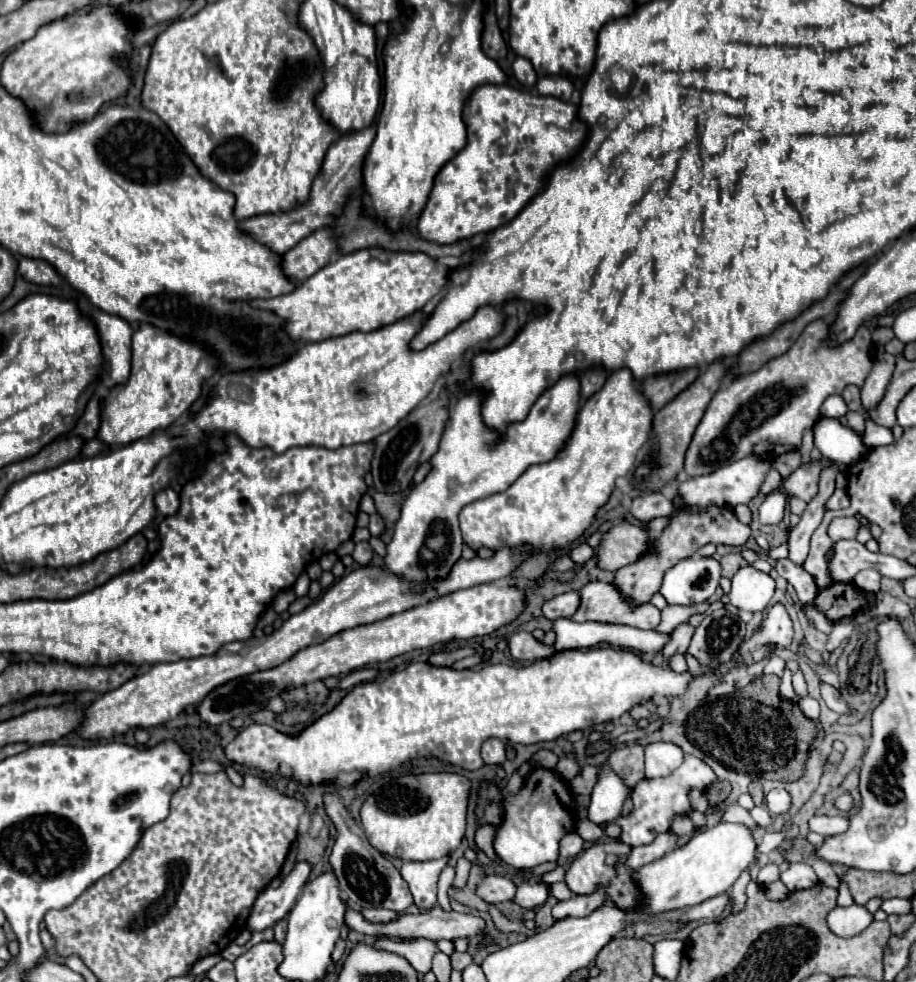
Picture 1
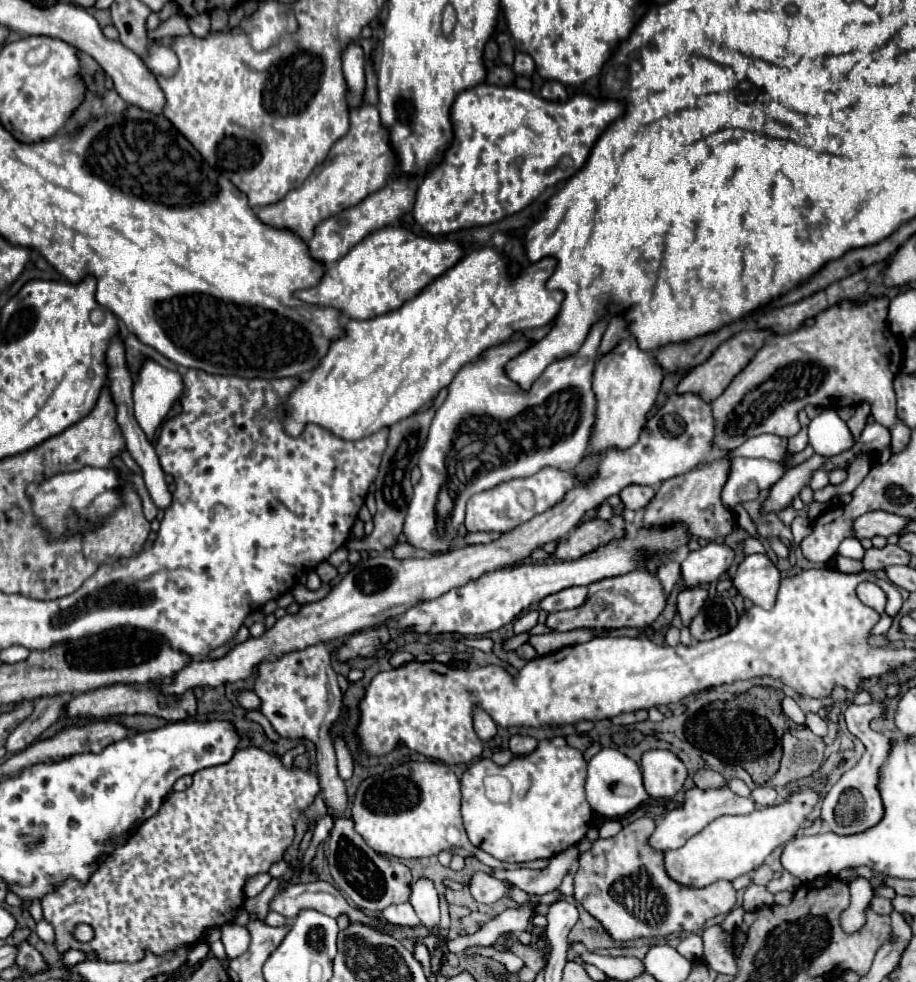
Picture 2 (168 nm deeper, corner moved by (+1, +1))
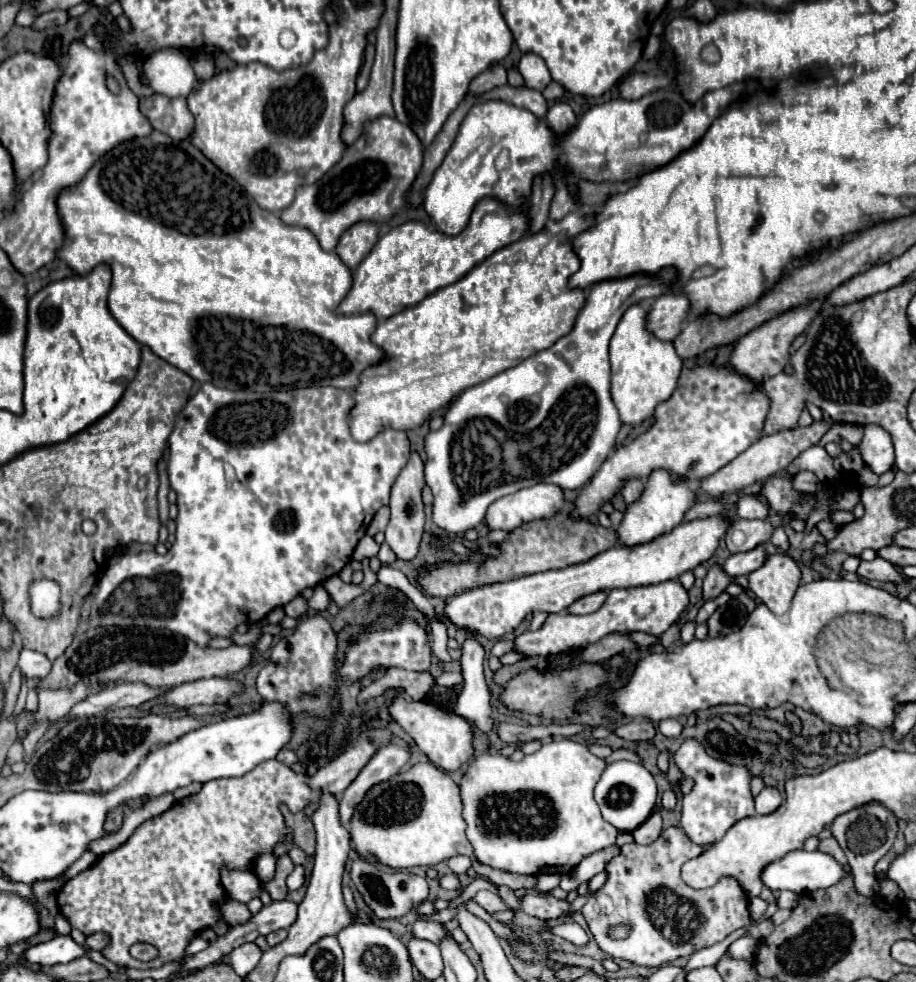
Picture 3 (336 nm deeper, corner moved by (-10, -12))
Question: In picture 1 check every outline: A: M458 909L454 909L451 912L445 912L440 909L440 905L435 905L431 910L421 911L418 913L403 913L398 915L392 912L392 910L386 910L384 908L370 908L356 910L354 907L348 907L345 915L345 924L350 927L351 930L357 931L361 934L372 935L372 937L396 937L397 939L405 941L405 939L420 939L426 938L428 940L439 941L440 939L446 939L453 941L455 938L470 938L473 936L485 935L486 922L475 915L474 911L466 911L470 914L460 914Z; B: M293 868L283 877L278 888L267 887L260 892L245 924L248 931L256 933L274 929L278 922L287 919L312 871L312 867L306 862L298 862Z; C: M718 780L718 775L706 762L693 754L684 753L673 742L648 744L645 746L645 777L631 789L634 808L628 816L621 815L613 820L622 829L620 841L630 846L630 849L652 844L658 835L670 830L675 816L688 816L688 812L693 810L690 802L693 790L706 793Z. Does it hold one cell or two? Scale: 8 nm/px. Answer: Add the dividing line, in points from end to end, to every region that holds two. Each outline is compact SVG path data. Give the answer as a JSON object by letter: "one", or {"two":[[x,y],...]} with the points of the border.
{"A":{"two":[[360,910],[361,914],[374,924],[392,921],[399,916]]},"B":"one","C":{"two":[[685,753],[679,765],[669,773],[660,777],[644,777]]}}

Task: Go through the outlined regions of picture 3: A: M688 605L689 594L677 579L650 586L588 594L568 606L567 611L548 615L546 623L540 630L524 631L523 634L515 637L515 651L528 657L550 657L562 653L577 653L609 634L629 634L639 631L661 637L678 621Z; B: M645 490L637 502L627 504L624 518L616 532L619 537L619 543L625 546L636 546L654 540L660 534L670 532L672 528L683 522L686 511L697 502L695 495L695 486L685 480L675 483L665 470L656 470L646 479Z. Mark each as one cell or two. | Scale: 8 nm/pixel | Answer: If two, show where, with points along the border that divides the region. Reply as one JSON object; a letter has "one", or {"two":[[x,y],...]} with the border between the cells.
{"A":{"two":[[607,593],[601,606],[590,613],[575,614],[566,612]]},"B":"one"}

